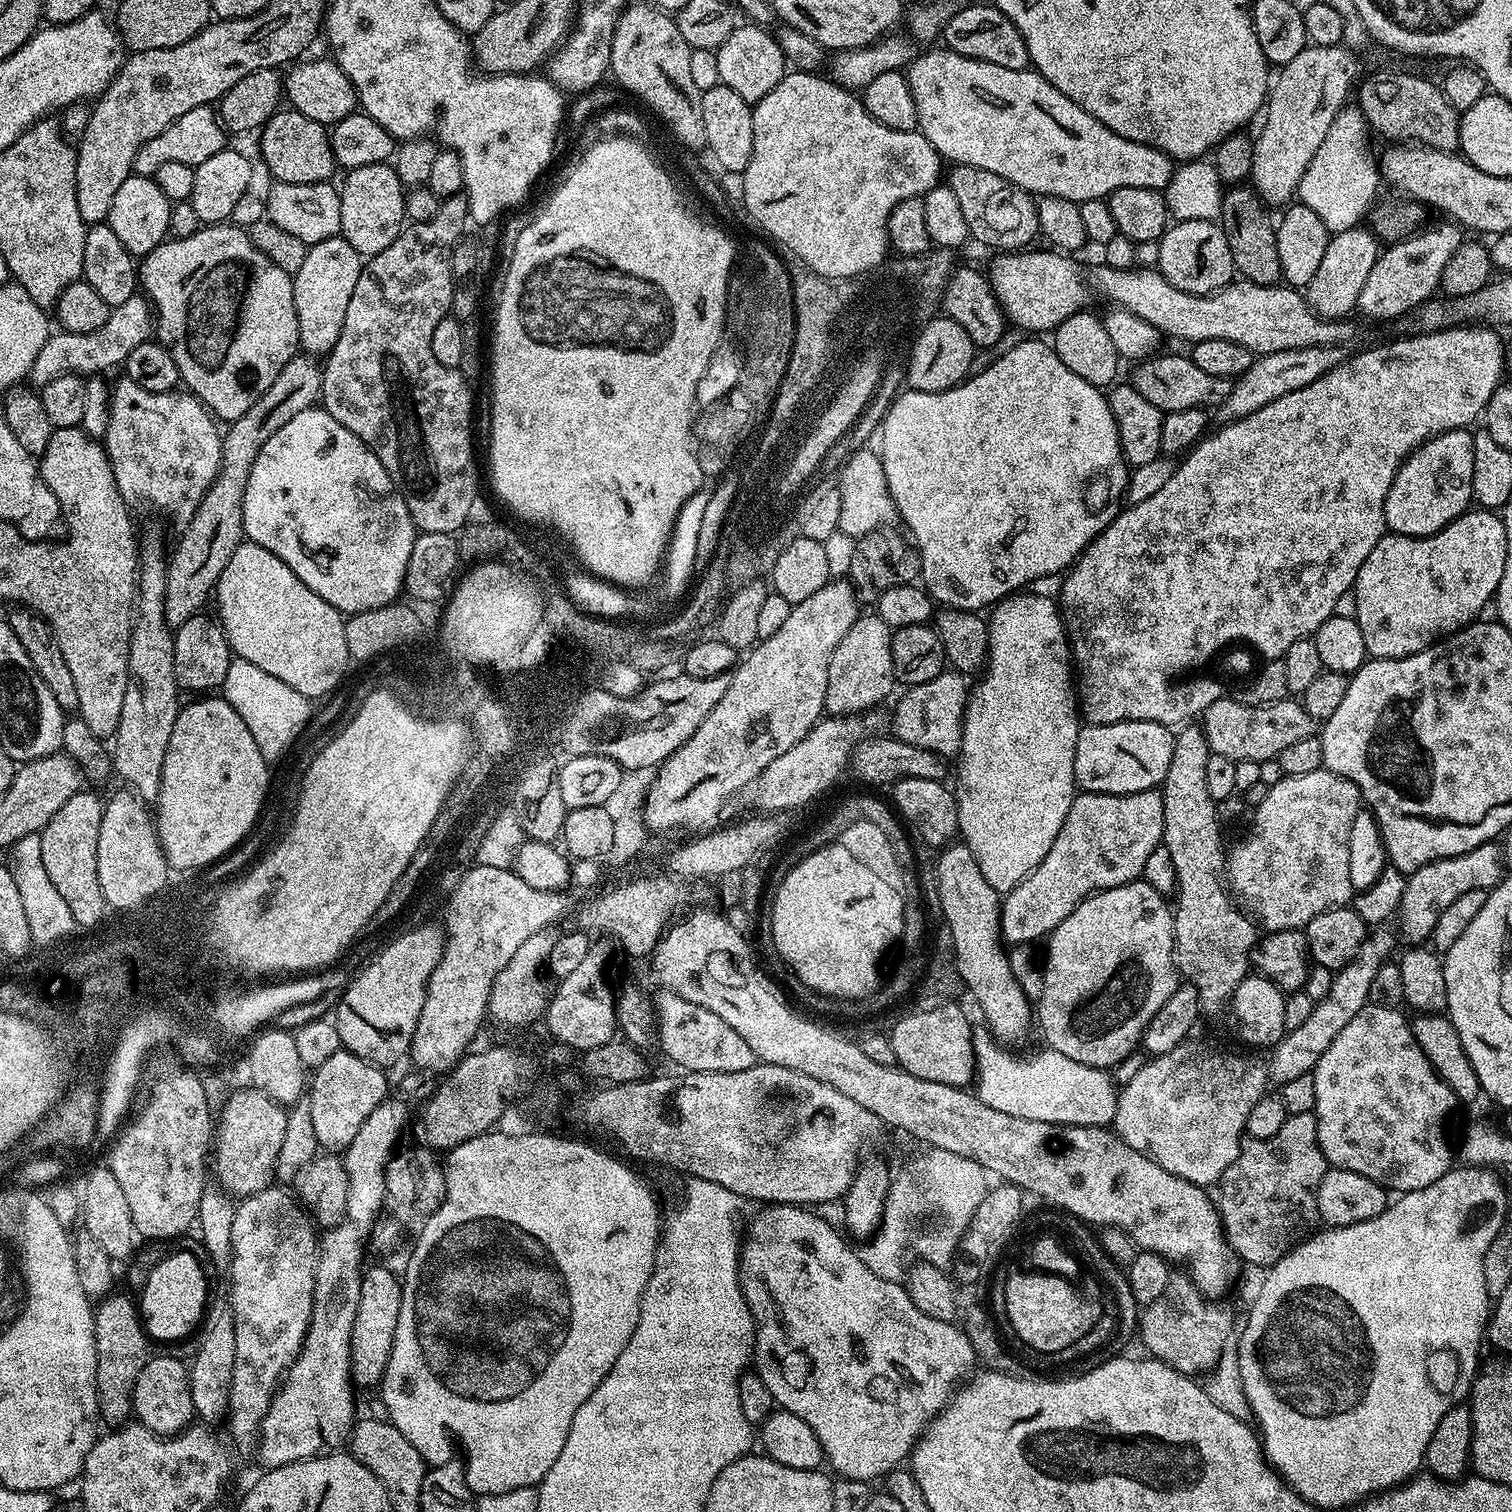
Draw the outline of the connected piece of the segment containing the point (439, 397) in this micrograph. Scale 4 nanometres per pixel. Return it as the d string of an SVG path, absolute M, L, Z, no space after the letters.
M463 195L447 197L441 203L438 214L434 218L427 220L425 224L409 223L407 227L401 231L398 238L394 238L394 242L390 242L390 246L386 246L386 250L382 250L382 254L377 256L367 257L366 263L361 267L358 274L358 283L354 286L354 294L350 297L350 306L346 306L346 322L342 326L342 334L338 338L338 342L332 347L331 352L328 353L326 359L322 364L322 386L320 387L320 400L322 401L322 407L324 411L330 413L334 419L338 422L342 422L342 426L346 426L346 430L350 430L350 434L354 434L359 438L371 452L376 455L378 462L382 462L382 466L386 466L386 474L390 474L392 481L396 483L396 489L402 494L402 498L406 502L406 506L410 510L410 518L416 523L417 529L420 532L433 532L434 534L456 534L465 524L469 523L470 517L468 516L472 512L472 507L476 504L476 456L472 453L472 388L473 386L467 379L464 378L460 369L451 368L450 366L442 366L442 362L438 362L438 358L434 358L434 350L430 346L430 337L434 335L434 330L438 327L438 322L442 322L444 316L451 313L452 293L454 289L454 277L451 268L451 256L452 252L456 248L456 244L462 240L462 234L460 231L464 228L464 220L469 219L468 215L468 202Z

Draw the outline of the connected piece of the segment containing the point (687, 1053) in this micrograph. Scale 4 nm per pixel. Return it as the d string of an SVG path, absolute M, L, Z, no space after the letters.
M667 990L657 991L657 996L654 996L654 1011L656 1014L656 1026L654 1029L655 1035L658 1037L658 1044L660 1040L660 1048L673 1060L676 1064L681 1064L681 1069L689 1072L733 1072L734 1070L750 1070L752 1064L757 1063L754 1050L750 1050L750 1046L746 1046L746 1041L739 1036L738 1030L734 1030L731 1026L726 1026L726 1022L722 1022L722 1018L718 1018L718 1014L714 1014L710 1010L706 1010L706 1006L698 1006L694 1002L686 1002L686 998L682 998L678 994Z

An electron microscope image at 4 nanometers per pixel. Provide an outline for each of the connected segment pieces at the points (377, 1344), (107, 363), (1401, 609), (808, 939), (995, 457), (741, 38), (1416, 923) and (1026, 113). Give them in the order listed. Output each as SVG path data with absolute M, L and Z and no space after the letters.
M385 1266L369 1267L360 1277L360 1297L358 1298L358 1314L354 1314L354 1330L350 1330L350 1366L352 1367L352 1383L357 1389L375 1389L384 1378L386 1362L390 1362L390 1350L394 1346L394 1334L398 1330L398 1314L402 1310L402 1294L404 1286L401 1277L395 1276Z
M137 294L126 298L122 306L109 311L106 322L90 334L74 334L56 330L49 335L46 346L38 352L30 373L33 385L43 386L54 382L54 378L69 374L104 374L107 368L123 365L134 346L149 343L154 332L154 312L149 301Z
M1469 510L1461 514L1454 522L1447 524L1442 530L1438 530L1429 536L1398 536L1395 534L1385 534L1370 550L1370 555L1366 557L1366 562L1358 570L1358 578L1354 585L1354 595L1356 597L1355 618L1358 626L1362 630L1362 638L1366 638L1366 650L1369 657L1378 660L1397 660L1406 658L1410 654L1418 654L1423 648L1428 648L1437 643L1441 638L1451 636L1454 632L1459 632L1461 628L1468 627L1481 615L1480 611L1484 607L1493 603L1498 586L1502 582L1502 574L1506 570L1506 526L1503 515L1492 510Z
M829 843L808 857L803 857L776 888L776 897L770 903L775 955L814 991L844 1002L853 1002L881 987L880 959L884 951L900 939L903 908L904 900L896 900L892 888L884 888L884 884L880 884L880 880L876 880L868 868L860 868L860 864L856 864L856 860L852 860L844 848L835 848Z
M1024 338L1013 349L1003 349L1001 356L989 368L969 375L955 388L941 392L901 391L888 407L884 422L878 429L880 461L886 470L886 482L896 503L899 519L902 524L904 520L905 526L912 531L911 539L916 551L920 553L923 587L937 605L945 608L979 613L984 610L980 608L991 609L1005 596L1027 589L1031 580L1040 580L1043 576L1071 569L1084 549L1103 534L1106 526L1110 526L1112 519L1122 510L1122 501L1128 490L1130 465L1122 454L1118 426L1108 405L1108 397L1101 389L1086 382L1086 378L1078 378L1074 370L1066 370L1066 365L1062 358L1058 358L1051 343L1044 341L1043 344L1040 340L1043 339Z
M752 22L741 23L720 48L715 49L718 58L718 74L720 83L730 86L734 94L739 94L747 104L756 105L766 98L774 86L784 77L786 61L780 43L767 27L757 26Z
M1489 842L1470 850L1466 854L1458 854L1450 858L1442 858L1422 866L1411 873L1406 882L1406 891L1402 893L1402 902L1398 913L1400 928L1398 932L1412 946L1420 946L1431 937L1434 922L1458 898L1458 894L1466 894L1469 890L1491 890L1500 883L1505 875L1506 865L1499 843Z
M946 46L939 47L933 52L924 52L921 56L919 53L907 65L906 75L910 90L914 94L914 104L918 110L916 127L930 142L930 146L934 146L934 150L940 152L945 161L952 160L953 165L965 164L974 166L978 170L990 170L990 174L998 174L1009 180L1014 186L1025 188L1027 192L1031 192L1037 197L1070 198L1070 202L1075 204L1081 204L1087 200L1103 200L1114 190L1122 190L1122 186L1146 186L1146 190L1164 190L1170 182L1174 171L1174 161L1171 156L1154 146L1146 146L1142 142L1130 142L1130 138L1122 138L1122 134L1114 134L1114 130L1110 130L1102 122L1098 122L1098 118L1094 118L1094 114L1086 114L1086 110L1082 110L1082 106L1078 106L1078 102L1070 102L1070 98L1066 98L1066 94L1062 94L1062 90L1050 86L1050 82L1046 82L1046 78L1042 78L1039 72L1028 68L1006 70L1006 66L994 66L994 62L966 58L962 54L951 52Z

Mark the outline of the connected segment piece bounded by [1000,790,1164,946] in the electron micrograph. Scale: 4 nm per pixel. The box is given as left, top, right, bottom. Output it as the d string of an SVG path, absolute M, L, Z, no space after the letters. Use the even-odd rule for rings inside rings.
M1081 791L1070 806L1070 814L1066 814L1066 822L1062 822L1062 830L1058 830L1058 838L1054 838L1054 846L1050 846L1050 854L1046 854L1035 870L1003 897L1000 905L1003 943L1008 946L1031 945L1036 942L1032 940L1039 936L1044 938L1051 934L1062 918L1070 915L1086 897L1141 879L1147 858L1162 844L1163 839L1164 807L1159 791L1135 792L1125 796Z

